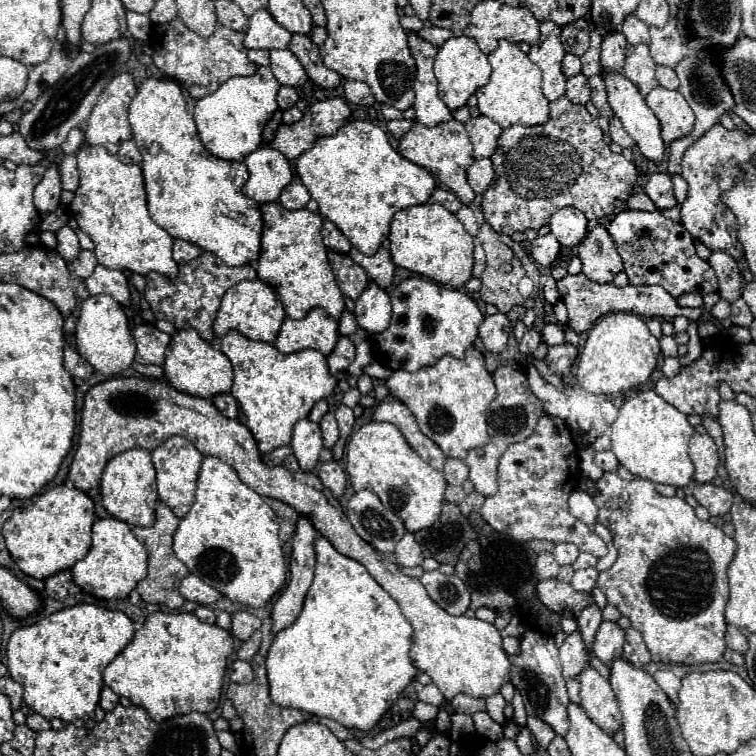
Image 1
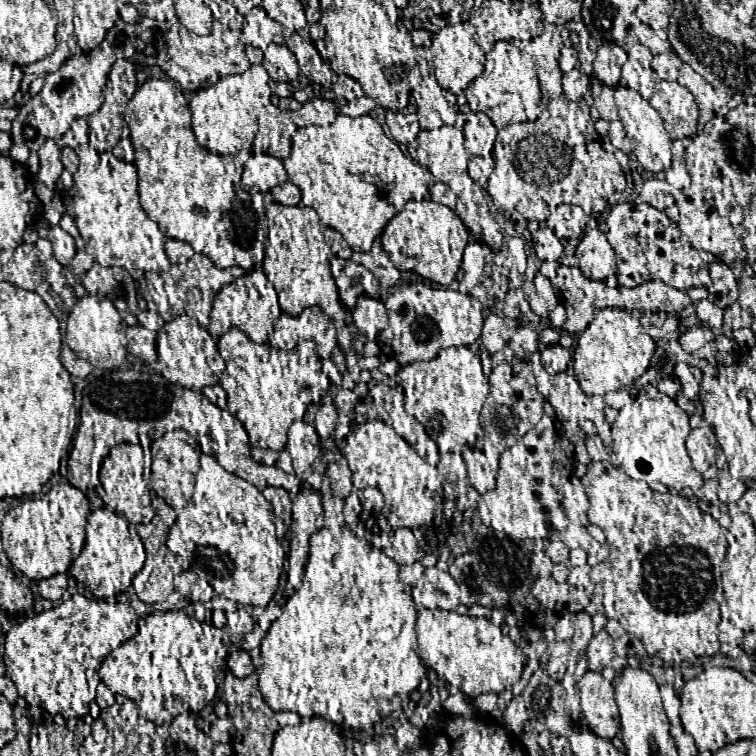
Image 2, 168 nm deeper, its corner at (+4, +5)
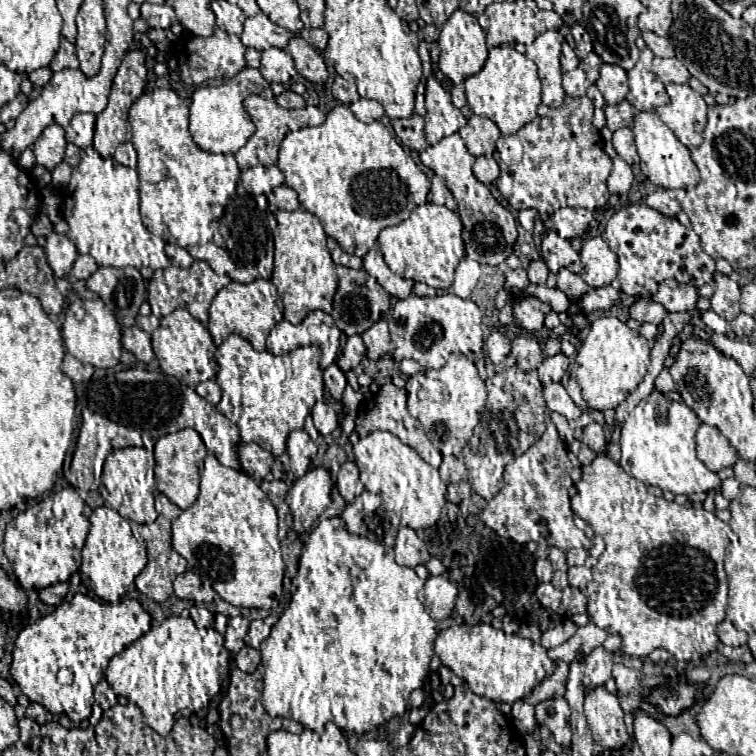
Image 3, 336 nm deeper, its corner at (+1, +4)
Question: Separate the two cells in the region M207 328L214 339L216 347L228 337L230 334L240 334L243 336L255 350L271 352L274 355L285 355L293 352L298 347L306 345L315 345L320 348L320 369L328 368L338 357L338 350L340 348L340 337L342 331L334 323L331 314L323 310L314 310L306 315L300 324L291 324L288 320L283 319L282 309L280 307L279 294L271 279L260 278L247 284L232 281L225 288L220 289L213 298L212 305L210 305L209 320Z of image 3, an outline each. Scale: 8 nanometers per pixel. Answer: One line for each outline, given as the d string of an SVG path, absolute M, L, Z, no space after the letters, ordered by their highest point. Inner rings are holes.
M260 278L247 284L232 281L220 289L210 305L207 328L216 347L230 334L240 334L255 350L266 349L266 339L276 324L283 319L279 294L271 279Z
M314 310L306 315L300 324L291 324L286 319L282 319L280 323L274 326L270 335L266 339L266 349L274 355L285 355L293 352L298 347L306 345L315 345L320 348L320 369L328 368L338 357L338 350L340 348L340 337L342 331L334 323L331 314L323 310Z

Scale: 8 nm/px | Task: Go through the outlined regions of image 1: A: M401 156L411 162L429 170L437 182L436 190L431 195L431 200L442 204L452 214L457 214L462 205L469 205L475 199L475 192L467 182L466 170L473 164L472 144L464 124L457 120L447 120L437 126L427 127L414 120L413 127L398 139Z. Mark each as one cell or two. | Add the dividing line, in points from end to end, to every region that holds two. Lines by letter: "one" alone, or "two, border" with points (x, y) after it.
A: two, border (440, 185), (449, 188), (462, 204)

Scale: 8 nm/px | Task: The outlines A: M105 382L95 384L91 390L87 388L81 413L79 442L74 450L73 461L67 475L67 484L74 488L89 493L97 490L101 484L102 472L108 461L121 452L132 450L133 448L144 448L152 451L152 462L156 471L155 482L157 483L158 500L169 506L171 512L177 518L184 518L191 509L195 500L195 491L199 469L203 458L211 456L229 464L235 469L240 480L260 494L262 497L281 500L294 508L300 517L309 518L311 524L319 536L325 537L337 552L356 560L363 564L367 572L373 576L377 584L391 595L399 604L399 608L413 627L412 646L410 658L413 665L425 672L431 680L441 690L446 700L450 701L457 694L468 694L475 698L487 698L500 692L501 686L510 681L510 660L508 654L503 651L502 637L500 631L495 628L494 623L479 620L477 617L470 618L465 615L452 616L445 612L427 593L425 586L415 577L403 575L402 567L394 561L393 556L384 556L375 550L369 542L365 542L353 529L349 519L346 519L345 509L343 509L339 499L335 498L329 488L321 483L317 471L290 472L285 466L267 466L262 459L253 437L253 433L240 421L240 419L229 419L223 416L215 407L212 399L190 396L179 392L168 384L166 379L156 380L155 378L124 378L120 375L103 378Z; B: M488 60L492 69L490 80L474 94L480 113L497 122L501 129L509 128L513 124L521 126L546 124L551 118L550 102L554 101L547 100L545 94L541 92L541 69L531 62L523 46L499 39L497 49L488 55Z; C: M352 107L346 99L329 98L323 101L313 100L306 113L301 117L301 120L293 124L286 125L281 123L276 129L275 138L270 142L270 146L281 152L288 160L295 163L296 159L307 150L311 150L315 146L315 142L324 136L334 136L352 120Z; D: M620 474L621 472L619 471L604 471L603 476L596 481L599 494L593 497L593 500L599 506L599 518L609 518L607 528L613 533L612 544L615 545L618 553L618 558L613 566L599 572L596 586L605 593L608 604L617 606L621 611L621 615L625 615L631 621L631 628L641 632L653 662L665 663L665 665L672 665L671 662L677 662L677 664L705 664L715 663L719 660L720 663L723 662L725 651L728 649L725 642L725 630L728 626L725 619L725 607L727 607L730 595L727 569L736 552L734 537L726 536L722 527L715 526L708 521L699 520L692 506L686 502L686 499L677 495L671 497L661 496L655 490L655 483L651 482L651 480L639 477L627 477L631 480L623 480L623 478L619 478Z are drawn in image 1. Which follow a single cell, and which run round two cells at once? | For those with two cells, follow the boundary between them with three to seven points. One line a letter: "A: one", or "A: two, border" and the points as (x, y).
A: two, border (151, 450), (171, 435), (182, 435), (204, 456)
B: one
C: one
D: one

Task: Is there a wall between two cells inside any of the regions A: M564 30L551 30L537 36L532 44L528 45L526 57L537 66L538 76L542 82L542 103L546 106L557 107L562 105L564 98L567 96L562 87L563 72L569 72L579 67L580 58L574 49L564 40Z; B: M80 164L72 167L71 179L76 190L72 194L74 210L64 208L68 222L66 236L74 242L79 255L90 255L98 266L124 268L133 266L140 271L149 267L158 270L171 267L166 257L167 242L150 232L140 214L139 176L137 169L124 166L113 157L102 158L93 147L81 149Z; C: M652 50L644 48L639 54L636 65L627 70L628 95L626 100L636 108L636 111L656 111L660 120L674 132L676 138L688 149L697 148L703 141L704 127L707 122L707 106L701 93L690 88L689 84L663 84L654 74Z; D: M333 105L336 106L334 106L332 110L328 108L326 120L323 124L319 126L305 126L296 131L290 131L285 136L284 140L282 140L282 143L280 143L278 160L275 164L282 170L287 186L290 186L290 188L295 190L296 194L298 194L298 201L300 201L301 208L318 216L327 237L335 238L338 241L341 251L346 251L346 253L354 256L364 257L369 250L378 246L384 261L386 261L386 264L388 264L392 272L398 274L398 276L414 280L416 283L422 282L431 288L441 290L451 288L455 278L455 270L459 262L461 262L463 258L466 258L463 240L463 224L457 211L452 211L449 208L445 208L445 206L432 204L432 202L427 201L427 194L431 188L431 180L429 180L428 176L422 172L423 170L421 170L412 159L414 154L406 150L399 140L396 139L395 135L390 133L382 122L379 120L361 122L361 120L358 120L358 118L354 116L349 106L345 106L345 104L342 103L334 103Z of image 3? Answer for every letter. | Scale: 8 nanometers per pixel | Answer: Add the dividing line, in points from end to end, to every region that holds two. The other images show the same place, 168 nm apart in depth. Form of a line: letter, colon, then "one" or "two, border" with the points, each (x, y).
A: two, border (564, 40), (561, 43), (559, 57), (560, 67), (563, 71)
B: one
C: two, border (665, 85), (664, 89), (668, 100), (666, 103), (660, 104), (655, 110)
D: two, border (426, 202), (416, 205), (406, 219), (384, 227), (377, 235), (377, 245)

